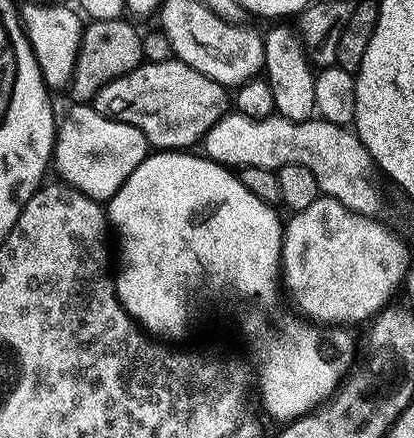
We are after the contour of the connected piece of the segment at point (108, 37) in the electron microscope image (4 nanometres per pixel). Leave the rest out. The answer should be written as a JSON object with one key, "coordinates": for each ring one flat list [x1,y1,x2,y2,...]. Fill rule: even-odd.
{"coordinates":[[125,17,116,19,96,19,87,21,82,27,80,52,76,56,76,68,68,87,70,102,74,104,93,103,96,92,112,80,132,72,144,61,142,55,142,38,138,30]]}

